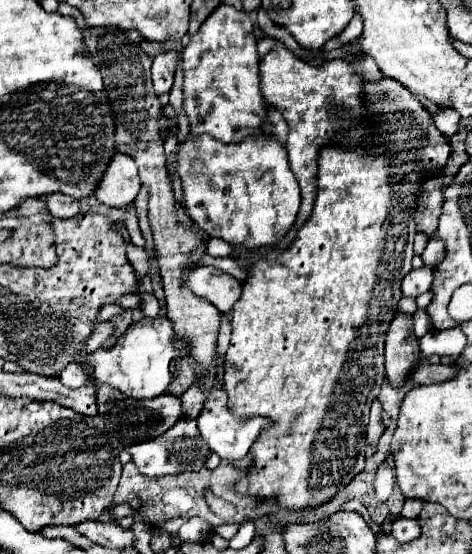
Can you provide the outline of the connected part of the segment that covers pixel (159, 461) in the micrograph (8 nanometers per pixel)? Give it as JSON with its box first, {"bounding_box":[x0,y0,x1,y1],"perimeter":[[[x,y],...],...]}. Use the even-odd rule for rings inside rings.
{"bounding_box":[127,420,211,476],"perimeter":[[[179,420],[173,428],[169,428],[163,436],[157,436],[155,440],[147,440],[143,444],[127,446],[135,466],[145,476],[165,476],[165,474],[179,474],[187,470],[201,470],[211,454],[211,448],[207,448],[205,440],[199,436],[199,428],[195,420]]]}

